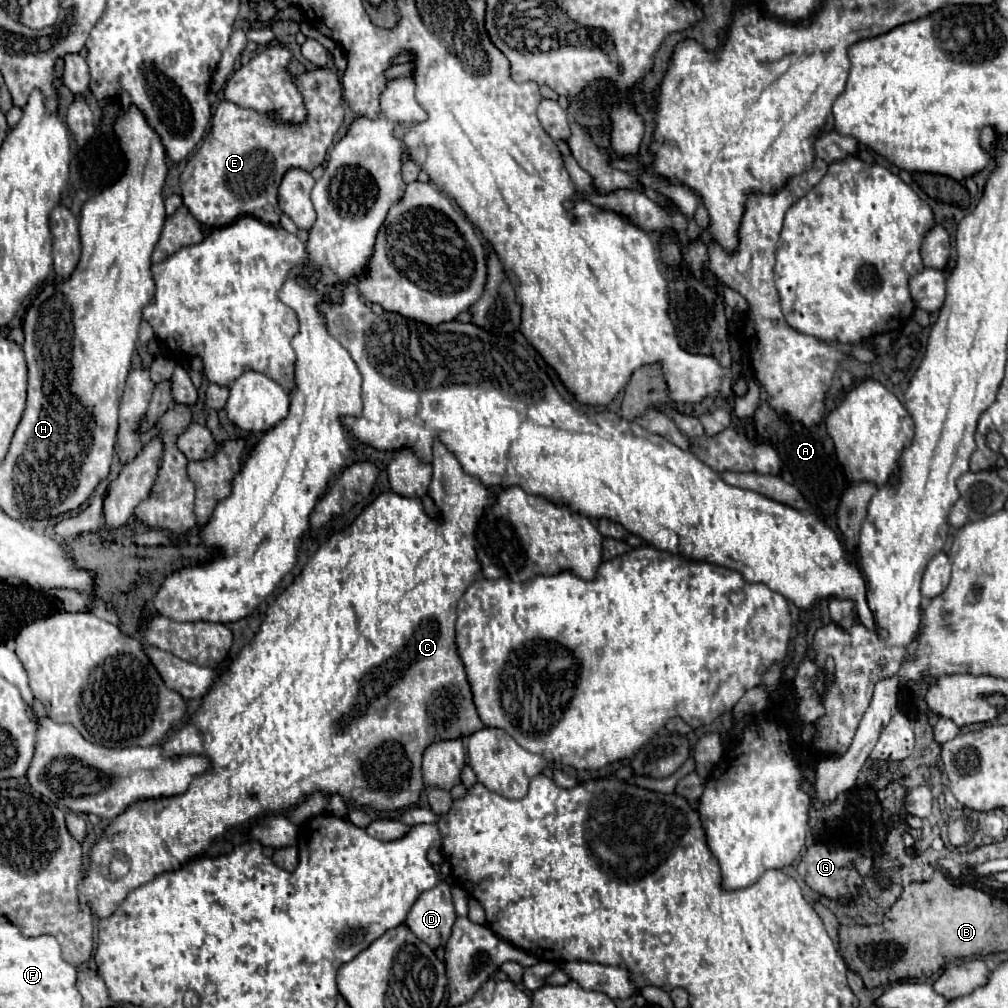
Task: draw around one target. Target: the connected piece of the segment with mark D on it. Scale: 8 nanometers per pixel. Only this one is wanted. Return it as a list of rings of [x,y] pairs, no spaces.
[[[446,882],[422,892],[406,918],[406,926],[432,950],[446,946],[454,922],[456,912]]]

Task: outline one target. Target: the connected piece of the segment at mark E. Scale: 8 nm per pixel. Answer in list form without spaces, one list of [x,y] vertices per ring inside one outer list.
[[[316,68],[296,76],[296,86],[308,110],[302,124],[278,122],[272,114],[240,108],[226,100],[218,104],[204,144],[180,174],[184,206],[190,208],[200,224],[224,228],[246,214],[266,224],[278,224],[282,214],[278,208],[278,186],[284,174],[290,168],[312,172],[324,164],[326,152],[344,120],[340,80],[332,70]]]

